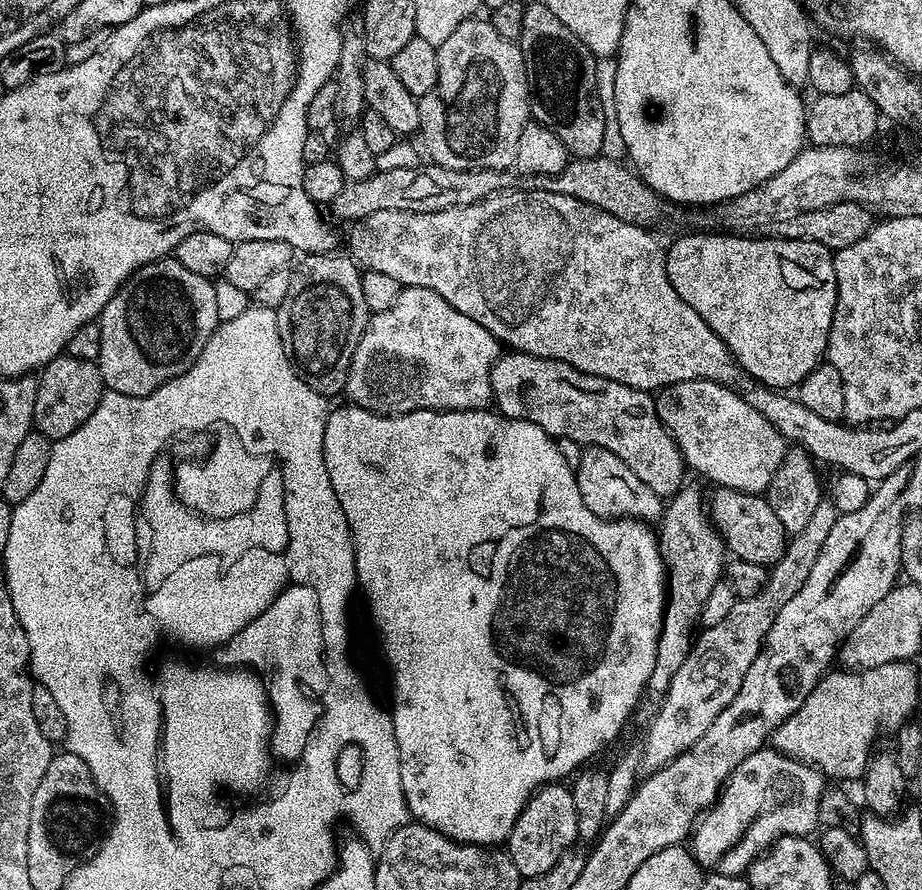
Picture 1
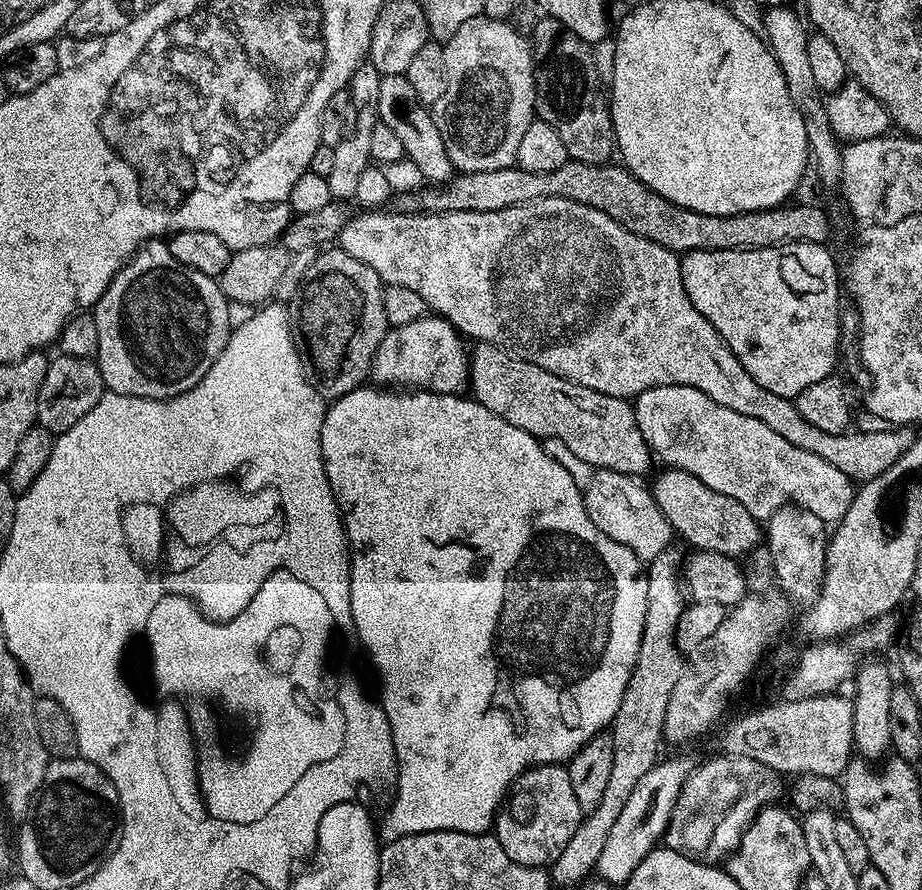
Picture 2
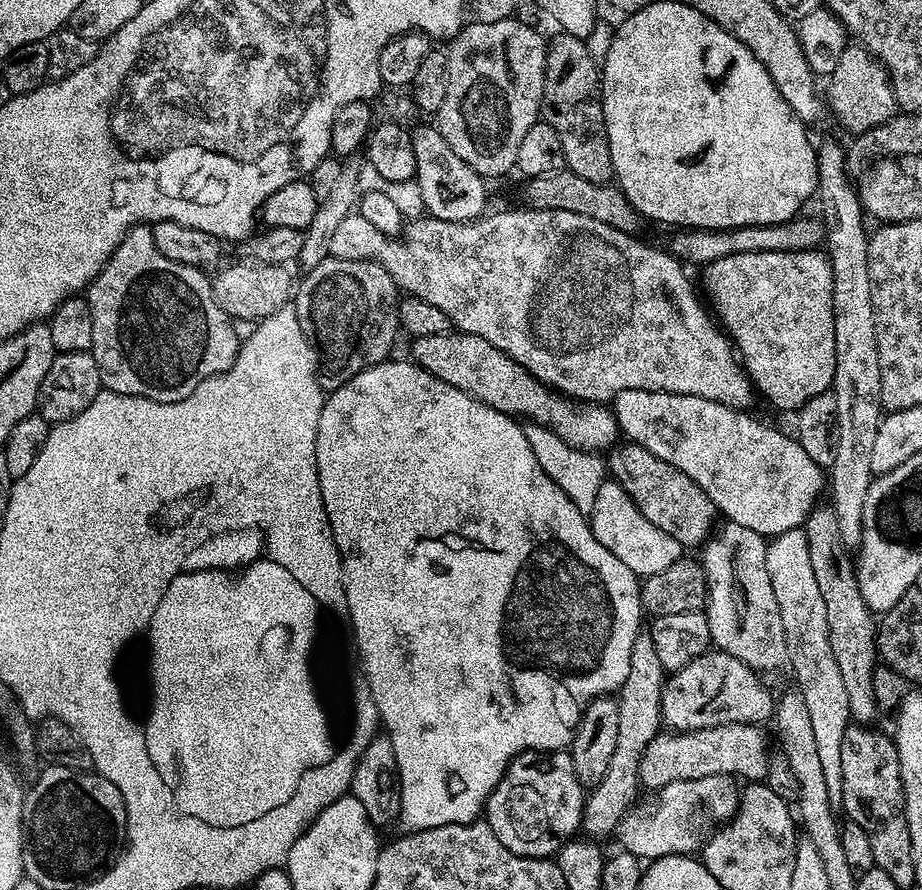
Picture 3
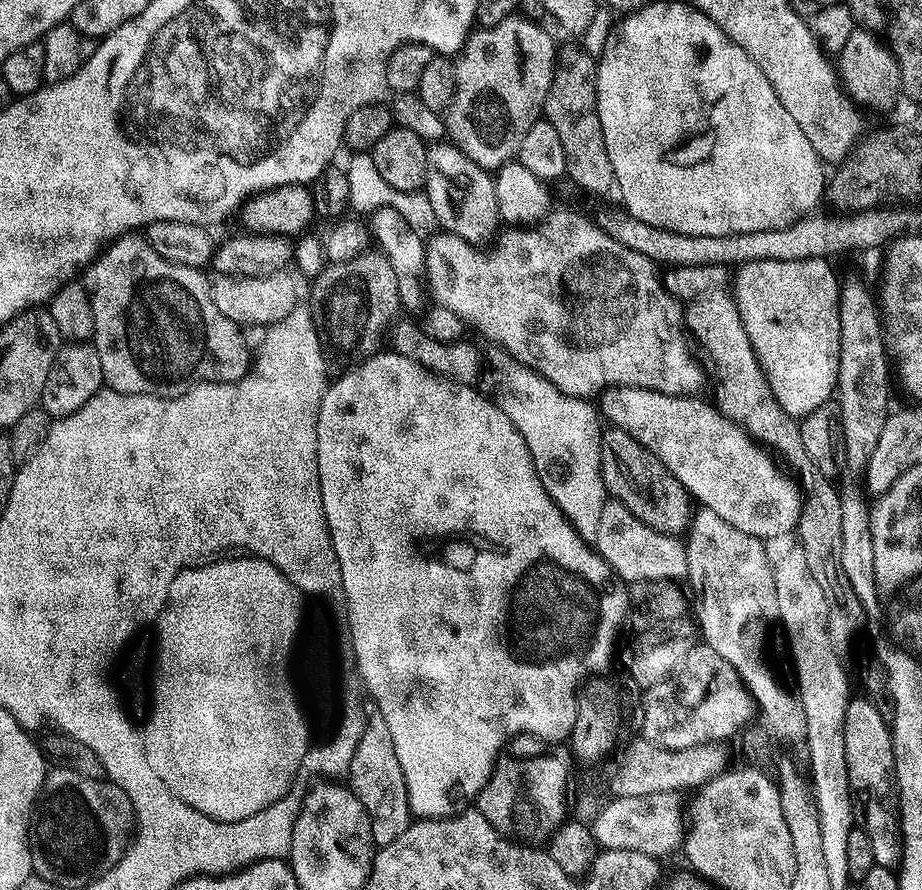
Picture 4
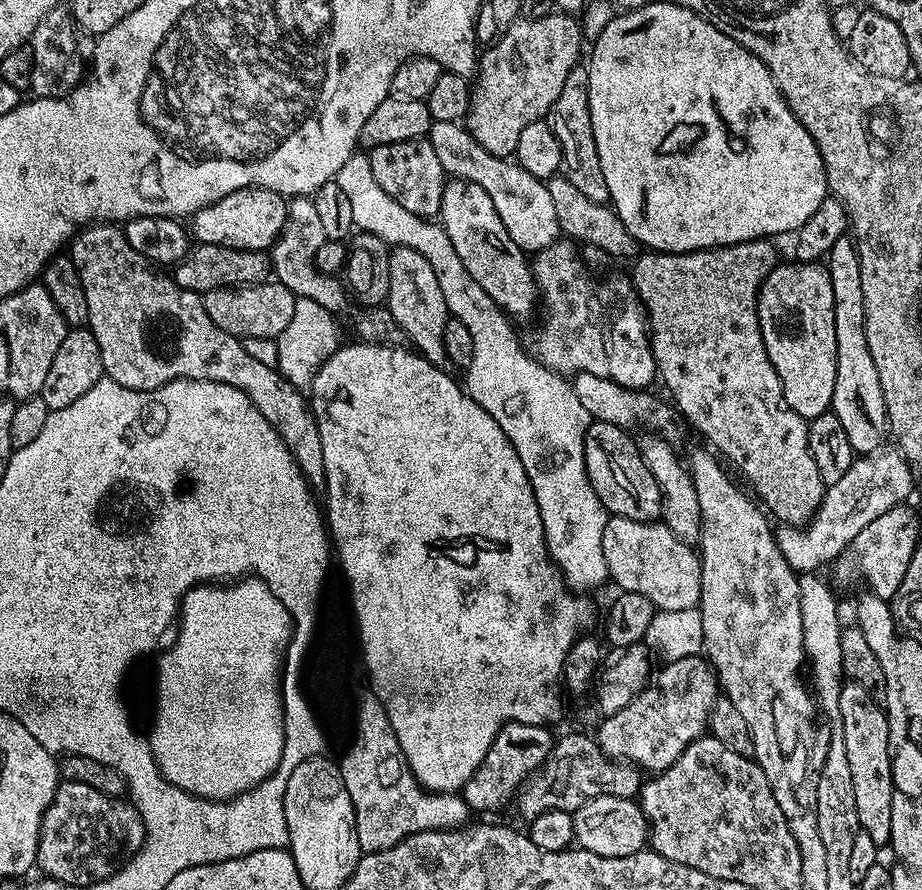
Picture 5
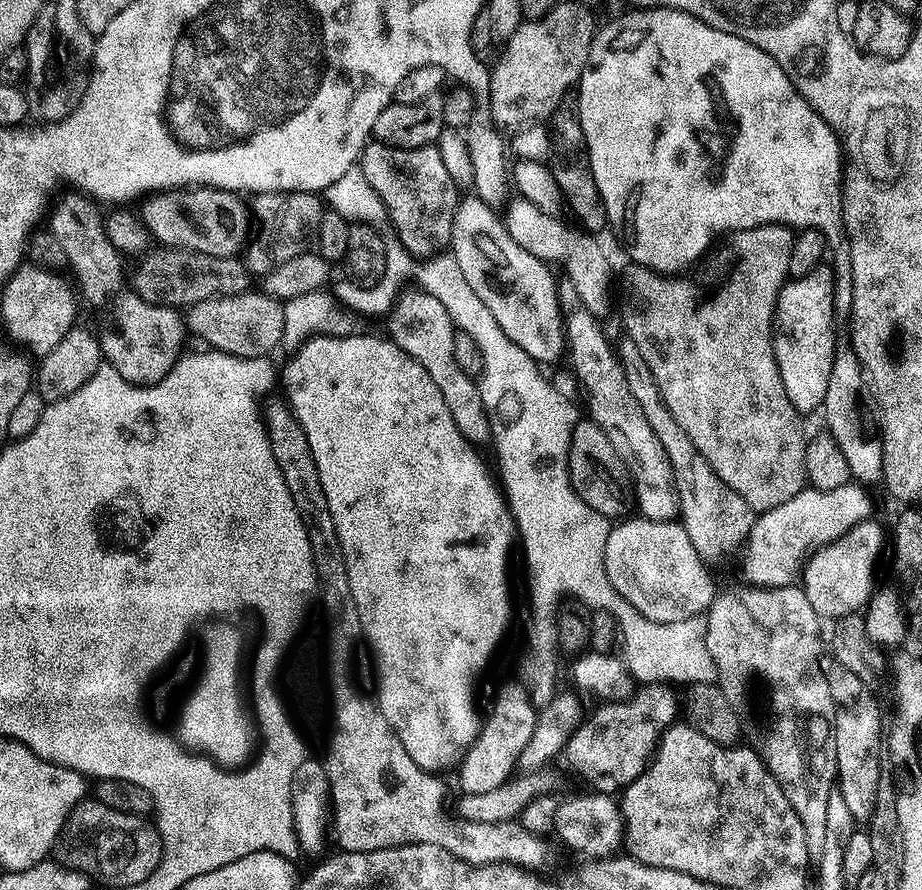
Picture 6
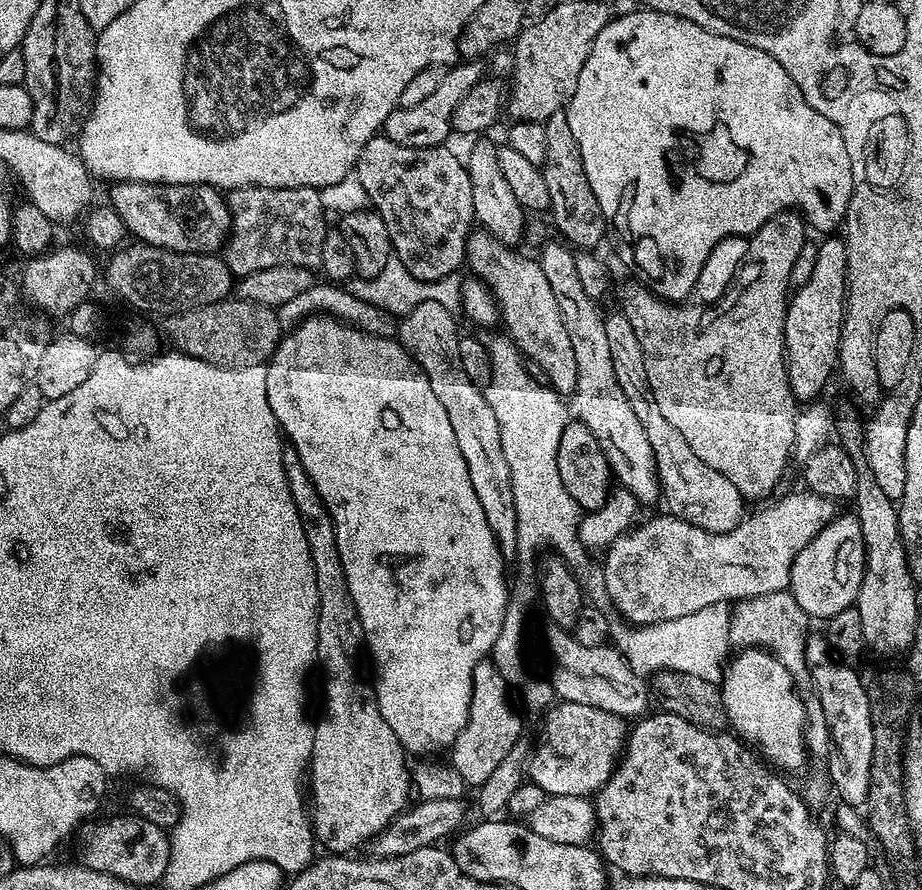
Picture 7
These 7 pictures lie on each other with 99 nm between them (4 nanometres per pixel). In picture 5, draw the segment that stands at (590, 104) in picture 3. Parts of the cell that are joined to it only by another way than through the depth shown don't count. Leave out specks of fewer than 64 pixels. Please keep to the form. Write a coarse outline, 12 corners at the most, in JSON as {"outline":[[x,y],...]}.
{"outline":[[578,66],[546,117],[563,176],[608,204],[590,122],[590,78]]}

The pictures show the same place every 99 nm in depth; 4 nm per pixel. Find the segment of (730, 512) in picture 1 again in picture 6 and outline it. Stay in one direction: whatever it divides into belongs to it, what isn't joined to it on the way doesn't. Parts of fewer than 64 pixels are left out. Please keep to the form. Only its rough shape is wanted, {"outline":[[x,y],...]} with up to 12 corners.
{"outline":[[577,419],[568,469],[578,498],[609,518],[634,489],[602,426]]}

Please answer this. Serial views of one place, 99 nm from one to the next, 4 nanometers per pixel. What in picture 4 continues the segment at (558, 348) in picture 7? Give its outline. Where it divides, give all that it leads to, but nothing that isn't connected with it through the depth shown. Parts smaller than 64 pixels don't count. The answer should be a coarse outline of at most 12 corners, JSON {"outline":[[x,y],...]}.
{"outline":[[455,145],[428,149],[423,191],[450,236],[501,227],[495,182]]}

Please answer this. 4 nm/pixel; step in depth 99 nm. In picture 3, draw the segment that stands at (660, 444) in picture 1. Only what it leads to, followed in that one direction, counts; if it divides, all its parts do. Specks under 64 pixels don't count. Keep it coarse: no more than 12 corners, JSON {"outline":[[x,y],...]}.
{"outline":[[418,336],[411,359],[507,416],[599,453],[611,407],[549,388],[486,338]]}

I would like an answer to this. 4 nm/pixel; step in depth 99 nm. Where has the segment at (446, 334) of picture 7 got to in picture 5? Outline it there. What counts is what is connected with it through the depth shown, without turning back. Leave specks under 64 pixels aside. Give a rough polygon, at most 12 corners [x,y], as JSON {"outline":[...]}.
{"outline":[[388,253],[386,306],[407,343],[448,364],[450,318],[442,286],[422,254]]}

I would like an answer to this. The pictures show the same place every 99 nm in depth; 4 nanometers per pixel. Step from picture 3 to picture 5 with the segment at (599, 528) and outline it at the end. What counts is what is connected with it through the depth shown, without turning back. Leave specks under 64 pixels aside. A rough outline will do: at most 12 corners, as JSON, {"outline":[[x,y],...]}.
{"outline":[[609,515],[611,583],[699,605],[700,557],[664,523]]}

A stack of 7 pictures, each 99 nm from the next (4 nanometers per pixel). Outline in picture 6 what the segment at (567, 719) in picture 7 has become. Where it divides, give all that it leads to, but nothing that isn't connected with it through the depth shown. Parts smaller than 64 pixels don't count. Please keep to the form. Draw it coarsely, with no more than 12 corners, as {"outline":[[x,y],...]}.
{"outline":[[671,683],[589,711],[566,757],[600,794],[648,767],[677,723]]}

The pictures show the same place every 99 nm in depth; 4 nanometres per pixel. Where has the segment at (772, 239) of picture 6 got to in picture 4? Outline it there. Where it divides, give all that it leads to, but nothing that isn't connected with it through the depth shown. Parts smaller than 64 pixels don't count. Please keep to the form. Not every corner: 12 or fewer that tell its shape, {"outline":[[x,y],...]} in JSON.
{"outline":[[723,264],[662,284],[712,363],[715,407],[800,475],[794,532],[844,650],[866,624],[842,571],[841,493],[758,366]]}

